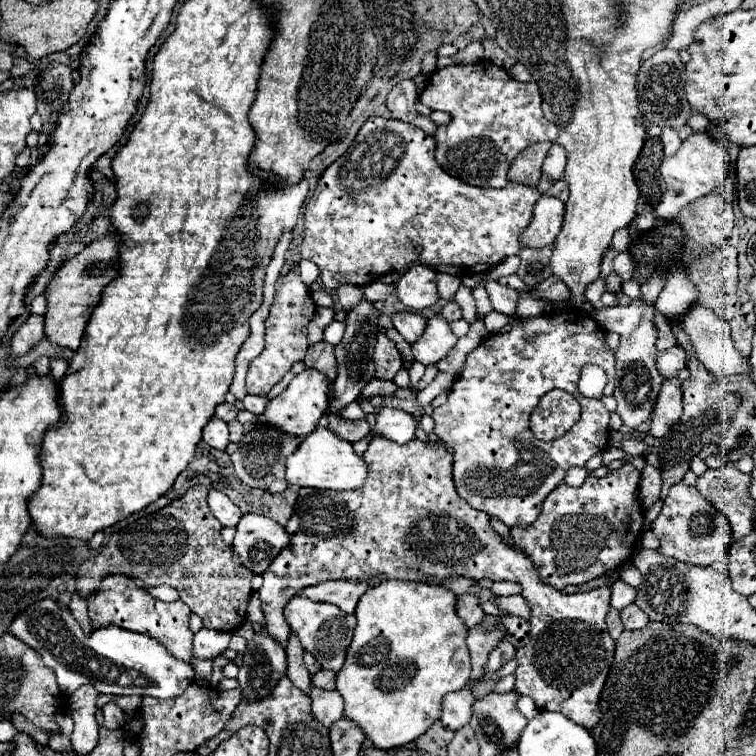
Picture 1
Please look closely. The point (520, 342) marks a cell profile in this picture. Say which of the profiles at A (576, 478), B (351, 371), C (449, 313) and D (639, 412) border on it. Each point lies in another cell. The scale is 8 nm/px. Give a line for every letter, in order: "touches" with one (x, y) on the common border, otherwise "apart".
A: touches (570, 468)
B: apart
C: apart
D: touches (614, 373)

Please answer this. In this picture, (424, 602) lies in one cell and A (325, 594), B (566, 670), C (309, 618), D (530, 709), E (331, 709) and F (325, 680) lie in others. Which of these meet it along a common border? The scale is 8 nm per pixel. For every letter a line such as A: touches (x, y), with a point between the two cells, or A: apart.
A: touches (361, 596)
B: touches (400, 579)
C: touches (349, 643)
D: apart
E: touches (342, 700)
F: touches (335, 681)

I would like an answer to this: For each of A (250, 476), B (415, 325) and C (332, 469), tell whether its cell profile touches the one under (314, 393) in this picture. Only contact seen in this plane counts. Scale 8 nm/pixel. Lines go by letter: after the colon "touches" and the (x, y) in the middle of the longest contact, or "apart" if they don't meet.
A: touches (277, 430)
B: apart
C: touches (309, 433)

